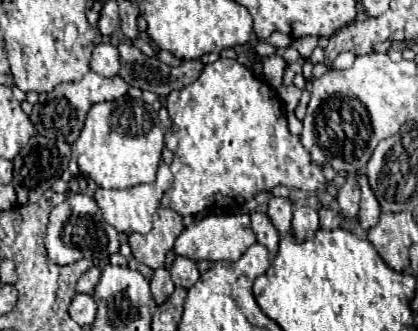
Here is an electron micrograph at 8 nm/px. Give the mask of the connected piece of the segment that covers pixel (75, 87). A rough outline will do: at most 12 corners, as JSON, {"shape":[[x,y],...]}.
{"shape":[[89,70],[39,94],[37,134],[73,144],[97,102],[117,100],[129,84]]}

